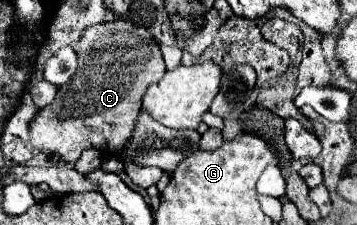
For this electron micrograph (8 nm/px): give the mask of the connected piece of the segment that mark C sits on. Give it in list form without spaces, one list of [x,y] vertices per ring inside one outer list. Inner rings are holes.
[[[116,19],[112,23],[100,23],[88,27],[80,41],[74,45],[78,55],[78,69],[68,83],[58,87],[58,93],[50,105],[40,109],[30,123],[30,141],[28,147],[46,155],[60,155],[66,163],[76,163],[80,153],[86,149],[108,151],[122,161],[126,143],[132,139],[134,127],[140,115],[140,99],[144,97],[150,83],[158,81],[164,73],[164,59],[154,37],[144,27],[134,27],[130,21]]]

